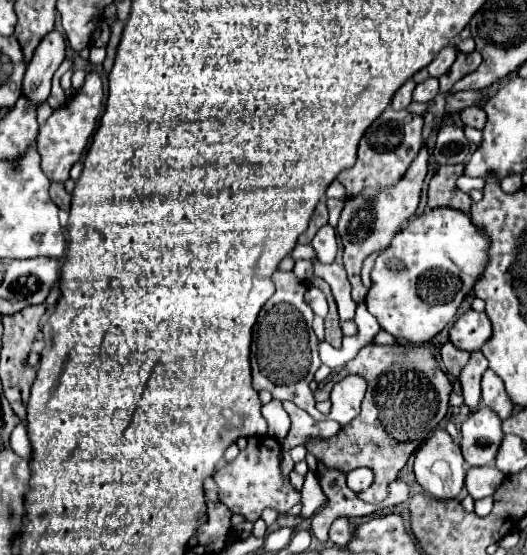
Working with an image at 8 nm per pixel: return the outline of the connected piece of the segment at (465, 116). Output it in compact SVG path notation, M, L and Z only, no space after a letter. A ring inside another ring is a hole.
M482 107L476 109L464 109L464 113L460 113L460 119L464 125L474 127L474 129L482 129L486 123L486 113Z

